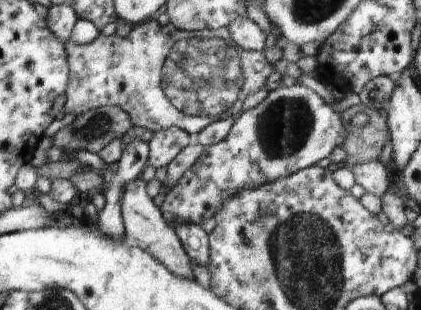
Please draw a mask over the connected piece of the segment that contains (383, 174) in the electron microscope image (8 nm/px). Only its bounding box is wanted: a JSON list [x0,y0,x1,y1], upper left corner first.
[350,160,394,198]

